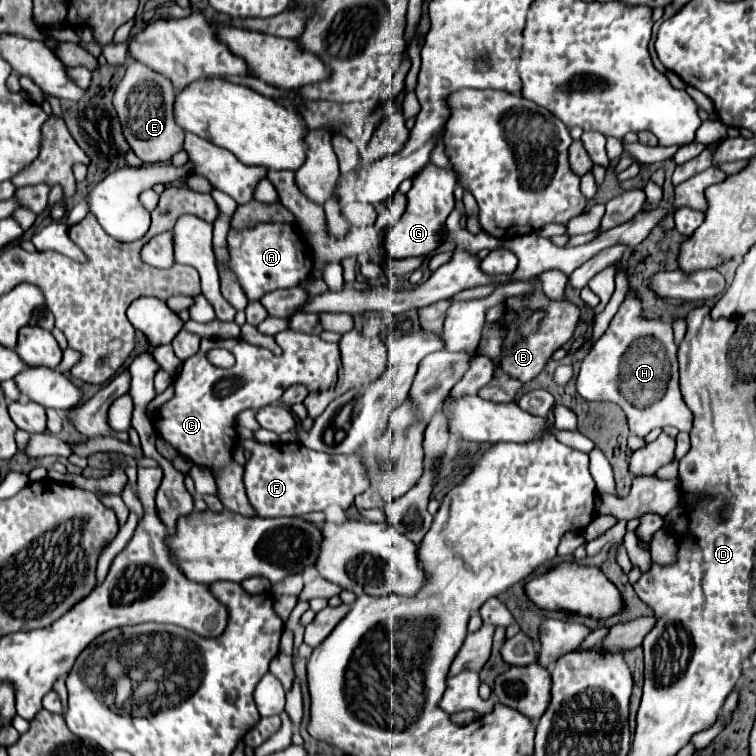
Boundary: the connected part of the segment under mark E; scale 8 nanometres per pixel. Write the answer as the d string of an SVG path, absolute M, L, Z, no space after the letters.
M129 61L127 73L115 91L113 103L131 149L143 159L143 163L165 163L183 149L185 131L175 123L175 95L177 91L167 77L139 61Z

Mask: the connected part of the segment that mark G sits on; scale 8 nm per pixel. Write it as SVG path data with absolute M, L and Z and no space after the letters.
M435 165L427 167L427 171L421 171L413 179L413 187L407 193L409 205L407 205L405 213L401 215L401 219L397 223L393 223L385 235L385 249L387 249L389 257L405 259L405 257L429 255L449 237L445 219L449 217L449 213L455 207L453 189L455 189L455 175L449 169L439 169Z

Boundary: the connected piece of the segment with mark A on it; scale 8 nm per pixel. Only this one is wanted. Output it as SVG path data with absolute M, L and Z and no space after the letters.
M267 223L251 231L229 231L227 243L231 253L229 267L237 273L247 299L261 299L261 295L265 295L267 291L295 287L305 281L313 269L309 247L303 243L297 229L293 229L291 225Z

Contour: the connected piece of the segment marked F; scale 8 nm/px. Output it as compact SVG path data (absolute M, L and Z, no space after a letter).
M241 437L243 451L251 453L245 465L247 499L259 517L295 517L325 511L329 505L349 509L353 499L369 489L367 465L359 455L327 455L311 451L301 443L259 443Z

